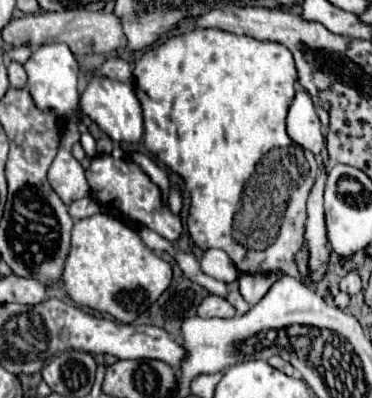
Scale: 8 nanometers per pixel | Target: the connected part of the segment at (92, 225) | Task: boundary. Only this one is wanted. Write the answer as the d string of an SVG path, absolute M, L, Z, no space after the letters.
M105 213L81 219L73 227L71 253L65 261L63 285L67 295L83 307L107 313L121 323L133 323L171 285L173 267L145 247L141 237L119 219Z

